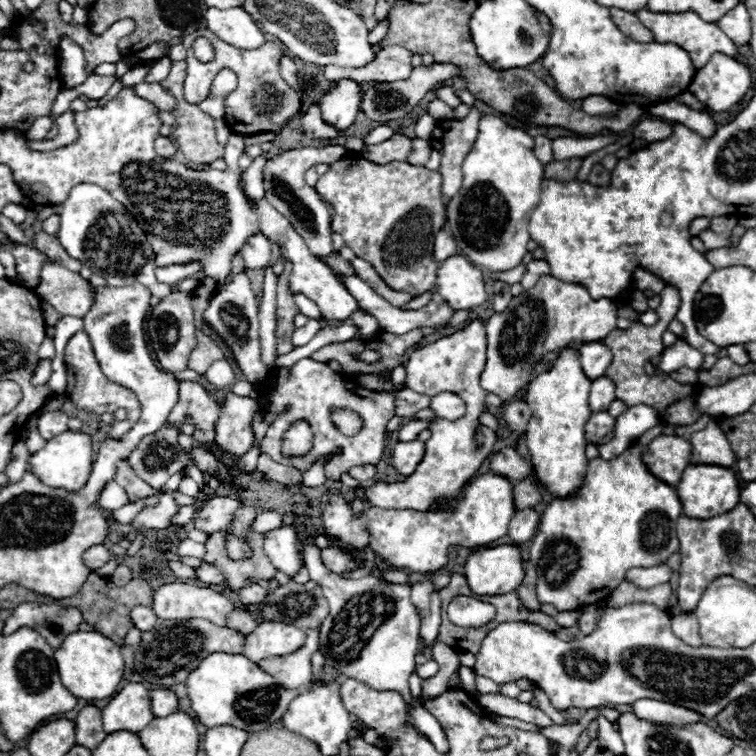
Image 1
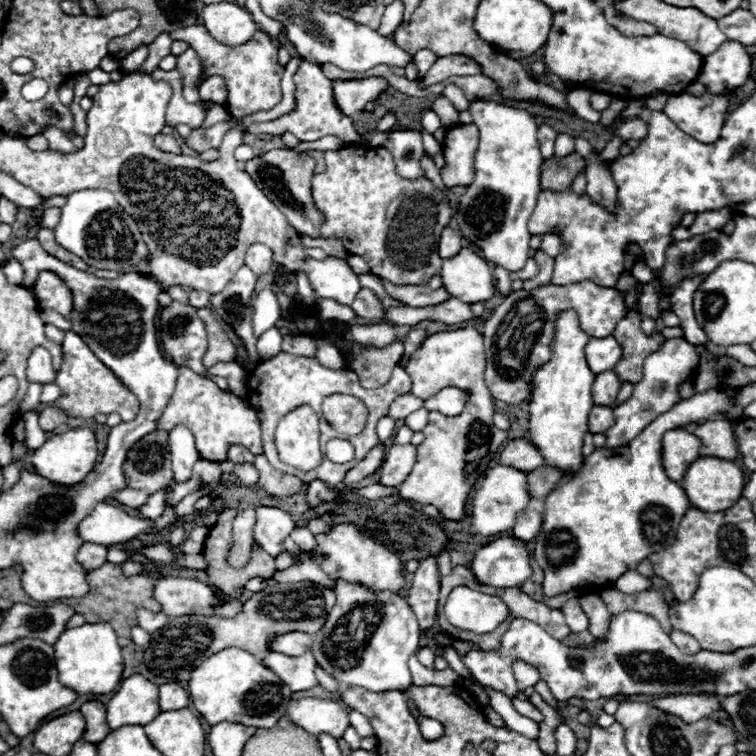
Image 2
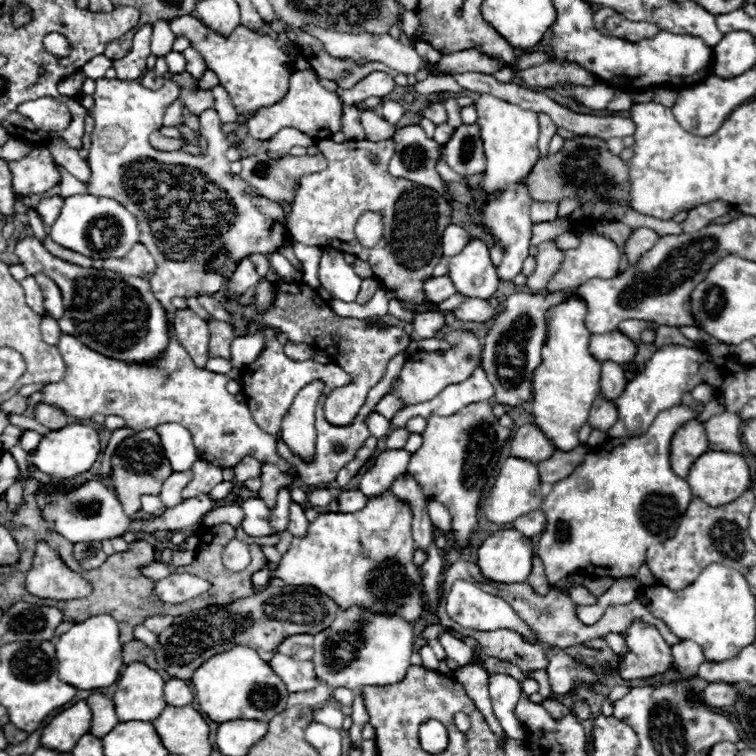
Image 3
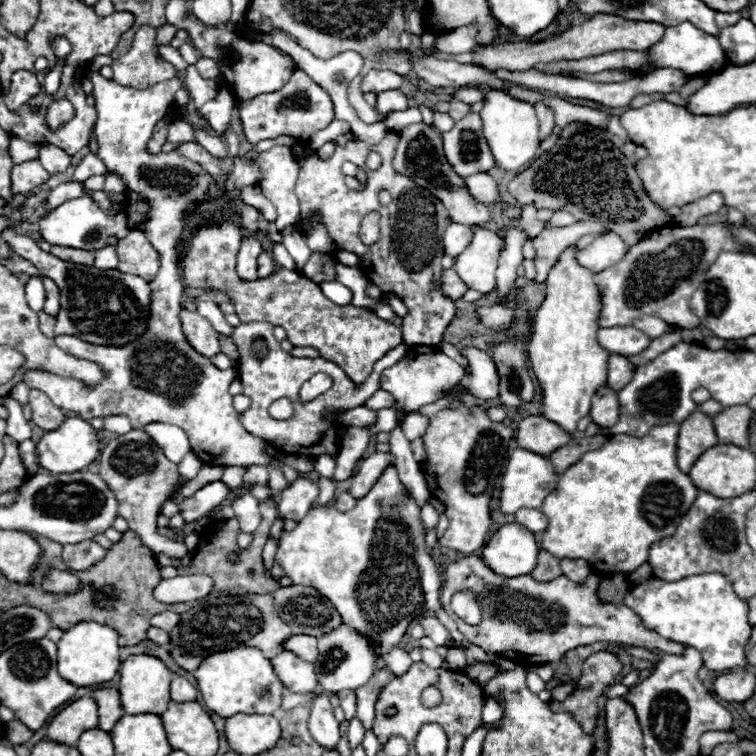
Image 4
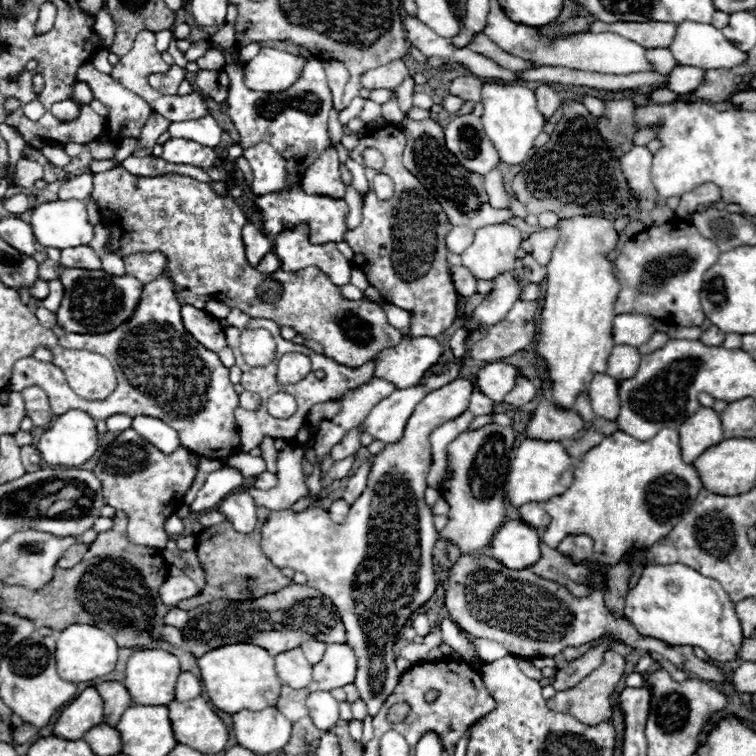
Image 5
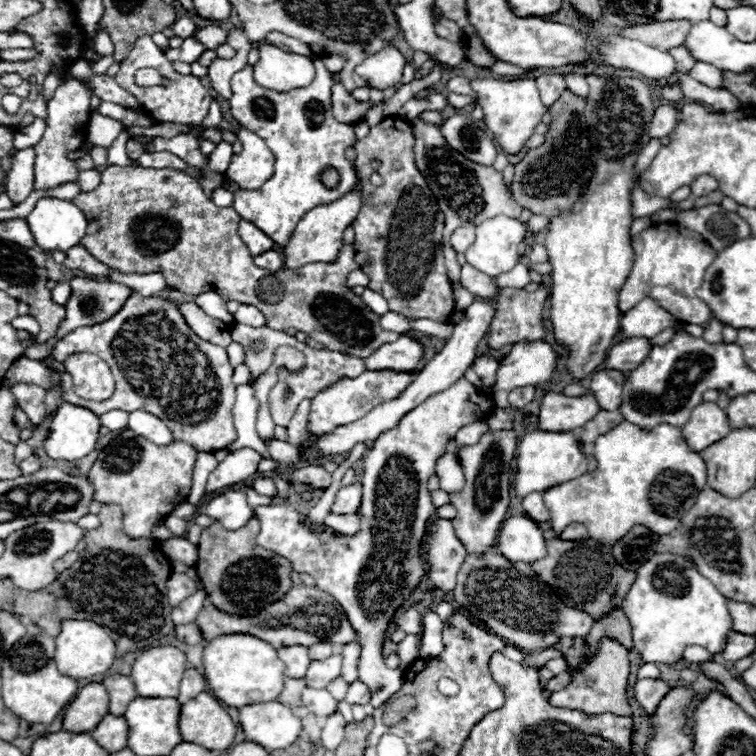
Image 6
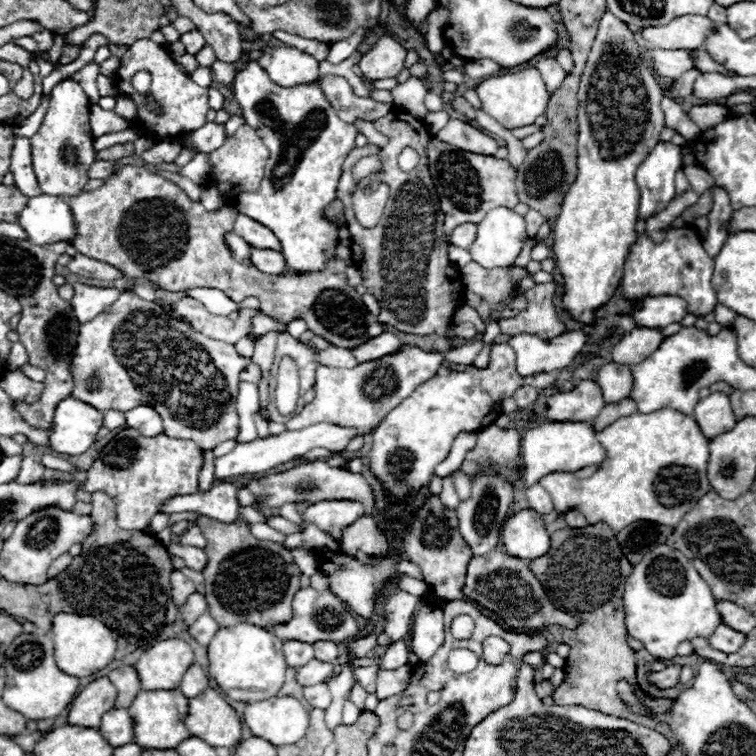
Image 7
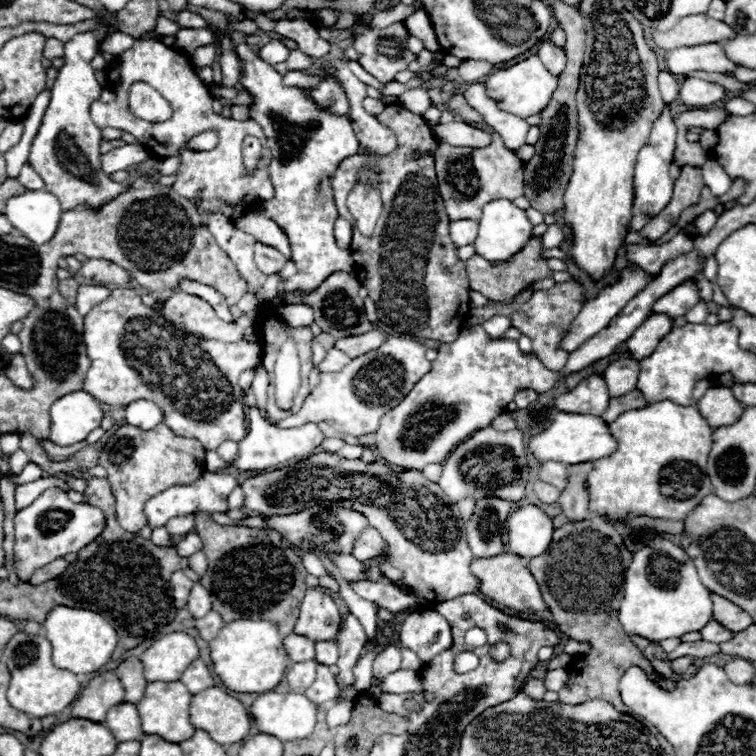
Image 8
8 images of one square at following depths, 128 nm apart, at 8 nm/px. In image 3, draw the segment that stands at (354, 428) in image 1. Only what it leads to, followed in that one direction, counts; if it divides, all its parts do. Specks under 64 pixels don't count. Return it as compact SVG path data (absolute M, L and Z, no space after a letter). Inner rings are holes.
M276 282L276 298L266 314L256 318L254 304L250 304L244 306L244 318L260 320L272 328L278 328L288 336L290 342L296 344L314 344L314 340L318 338L318 348L326 350L334 358L334 362L342 366L342 370L354 376L352 384L332 390L326 396L324 416L334 426L348 426L354 422L358 410L366 402L368 390L382 380L388 362L410 344L410 338L403 329L390 325L380 328L377 322L370 319L340 318L330 310L326 300L320 298L316 290L310 290L308 286L288 286L286 282Z

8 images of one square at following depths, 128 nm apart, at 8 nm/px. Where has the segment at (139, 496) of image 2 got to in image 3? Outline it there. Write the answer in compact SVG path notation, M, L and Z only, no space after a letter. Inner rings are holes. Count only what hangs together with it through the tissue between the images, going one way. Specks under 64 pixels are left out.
M144 494L142 498L140 498L140 502L142 502L142 510L144 512L154 512L154 510L164 510L164 504L162 504L162 500L158 498L158 496L150 496L150 494Z

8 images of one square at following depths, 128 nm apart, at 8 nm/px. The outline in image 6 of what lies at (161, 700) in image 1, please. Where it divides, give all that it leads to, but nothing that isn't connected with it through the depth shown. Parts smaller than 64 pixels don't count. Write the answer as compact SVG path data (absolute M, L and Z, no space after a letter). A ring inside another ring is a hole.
M188 668L188 670L184 672L184 676L182 676L180 694L178 694L176 700L178 700L180 704L184 704L184 702L196 698L196 696L198 696L200 692L204 692L204 690L206 690L206 680L204 680L204 676L202 676L198 670Z

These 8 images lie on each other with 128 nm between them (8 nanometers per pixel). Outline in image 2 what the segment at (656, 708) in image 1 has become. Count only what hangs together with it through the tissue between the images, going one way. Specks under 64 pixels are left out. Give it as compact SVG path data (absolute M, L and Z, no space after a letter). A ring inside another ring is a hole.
M682 694L682 696L666 696L650 702L658 710L678 716L682 722L696 722L698 718L706 718L720 708L718 698L710 698L706 694Z

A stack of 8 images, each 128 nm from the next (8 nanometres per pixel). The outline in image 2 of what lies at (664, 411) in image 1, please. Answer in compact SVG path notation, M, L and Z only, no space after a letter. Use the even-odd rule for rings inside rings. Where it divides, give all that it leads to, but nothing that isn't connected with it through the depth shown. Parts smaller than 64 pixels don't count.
M632 310L618 322L614 338L622 346L622 358L618 366L614 366L614 372L618 374L620 382L640 382L642 362L664 344L664 336L660 332L652 332L650 336L644 334L644 330L640 328L640 314Z

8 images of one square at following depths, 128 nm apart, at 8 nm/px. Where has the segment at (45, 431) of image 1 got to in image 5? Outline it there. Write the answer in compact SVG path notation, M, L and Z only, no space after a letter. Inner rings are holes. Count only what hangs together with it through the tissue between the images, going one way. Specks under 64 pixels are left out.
M38 386L24 388L22 396L26 398L26 414L32 418L34 426L48 426L54 420L54 412L50 410L48 396L42 388Z

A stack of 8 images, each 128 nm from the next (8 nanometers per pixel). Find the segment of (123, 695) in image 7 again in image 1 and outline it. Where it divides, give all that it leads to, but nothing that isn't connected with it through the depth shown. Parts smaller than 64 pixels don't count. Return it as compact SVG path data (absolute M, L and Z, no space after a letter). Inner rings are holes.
M96 706L82 708L74 724L76 724L76 742L90 750L94 750L106 738L106 732L102 728L102 714Z

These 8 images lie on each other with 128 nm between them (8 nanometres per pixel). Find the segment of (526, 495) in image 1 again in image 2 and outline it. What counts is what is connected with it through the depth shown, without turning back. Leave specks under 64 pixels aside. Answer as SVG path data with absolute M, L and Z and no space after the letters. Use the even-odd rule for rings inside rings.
M540 466L538 470L532 470L526 476L526 480L528 480L528 494L530 494L530 498L544 498L562 480L562 472L558 472L556 468Z

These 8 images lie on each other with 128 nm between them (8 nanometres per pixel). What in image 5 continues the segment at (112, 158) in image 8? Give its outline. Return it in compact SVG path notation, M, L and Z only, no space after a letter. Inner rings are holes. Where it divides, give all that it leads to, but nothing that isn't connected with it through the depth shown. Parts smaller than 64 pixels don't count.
M92 174L74 176L68 182L64 182L58 190L58 200L66 198L86 198L92 194Z

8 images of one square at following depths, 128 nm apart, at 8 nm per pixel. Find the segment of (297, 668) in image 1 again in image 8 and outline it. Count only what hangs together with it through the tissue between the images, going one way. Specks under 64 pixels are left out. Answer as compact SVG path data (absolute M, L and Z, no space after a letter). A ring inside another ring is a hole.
M288 634L284 638L284 648L286 648L286 654L290 656L290 660L294 660L294 662L304 662L306 658L314 658L314 642L304 636Z

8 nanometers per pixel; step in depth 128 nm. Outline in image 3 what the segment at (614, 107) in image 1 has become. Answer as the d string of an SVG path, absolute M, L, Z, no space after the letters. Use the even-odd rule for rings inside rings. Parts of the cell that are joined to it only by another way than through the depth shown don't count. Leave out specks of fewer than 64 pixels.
M600 82L596 86L576 86L576 88L558 88L558 92L562 96L570 96L570 98L578 98L584 106L592 108L592 110L604 110L608 106L608 102L614 98L614 94L618 92L616 88Z

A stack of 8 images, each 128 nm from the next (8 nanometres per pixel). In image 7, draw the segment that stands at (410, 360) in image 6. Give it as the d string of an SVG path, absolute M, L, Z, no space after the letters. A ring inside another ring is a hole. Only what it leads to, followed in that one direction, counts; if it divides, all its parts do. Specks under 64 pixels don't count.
M384 332L378 338L372 338L370 342L354 348L352 354L354 354L354 358L358 362L370 362L370 360L376 360L376 358L382 358L382 356L398 352L400 346L402 346L402 342L400 342L398 336L394 336L390 332Z

